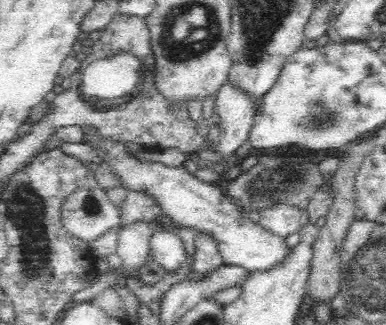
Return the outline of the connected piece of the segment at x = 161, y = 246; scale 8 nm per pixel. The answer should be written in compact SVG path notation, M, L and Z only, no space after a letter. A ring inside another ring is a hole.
M159 221L153 223L148 238L152 261L158 262L166 272L176 270L184 262L184 248L181 237L174 228L166 229Z

